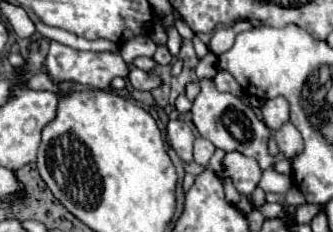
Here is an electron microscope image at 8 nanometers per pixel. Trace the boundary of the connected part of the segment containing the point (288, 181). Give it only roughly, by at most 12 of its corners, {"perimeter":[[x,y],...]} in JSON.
{"perimeter":[[273,166],[263,171],[259,186],[266,193],[288,191],[293,181]]}

